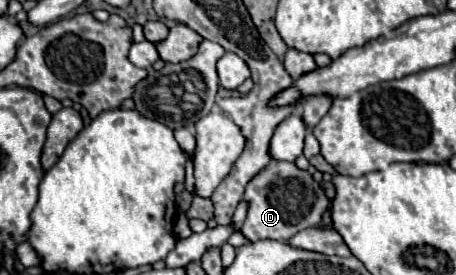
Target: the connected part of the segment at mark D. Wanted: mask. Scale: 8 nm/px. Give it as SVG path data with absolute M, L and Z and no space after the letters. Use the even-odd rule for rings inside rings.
M272 160L258 176L250 180L244 192L244 200L250 200L250 208L240 232L250 242L262 238L286 242L300 230L318 226L324 206L328 204L324 192L320 190L320 184L314 182L306 170L296 168L294 162L276 162L276 160Z

